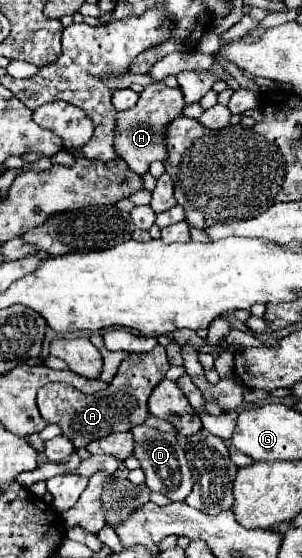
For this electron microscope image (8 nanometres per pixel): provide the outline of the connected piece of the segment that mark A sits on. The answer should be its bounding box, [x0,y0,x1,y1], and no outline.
[37,344,169,448]

